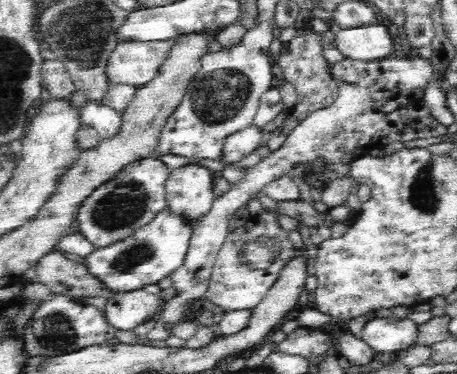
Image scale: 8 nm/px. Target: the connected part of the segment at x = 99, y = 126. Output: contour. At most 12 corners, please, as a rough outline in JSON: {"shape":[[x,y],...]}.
{"shape":[[88,99],[77,111],[79,123],[100,139],[120,128],[121,112]]}

